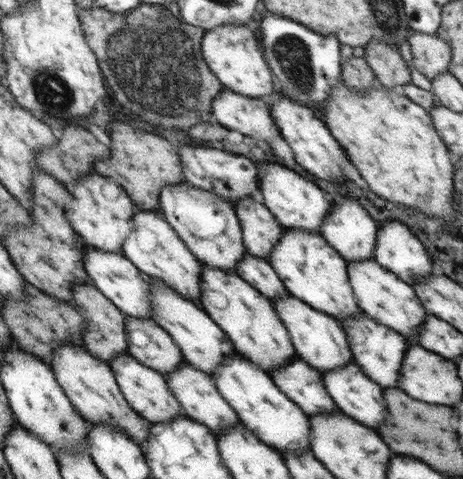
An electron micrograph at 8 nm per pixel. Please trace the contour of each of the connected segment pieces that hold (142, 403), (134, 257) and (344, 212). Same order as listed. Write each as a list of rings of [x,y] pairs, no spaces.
[[[129,352],[122,354],[112,360],[111,368],[119,383],[119,389],[122,390],[128,405],[134,409],[141,418],[150,421],[152,424],[171,423],[179,416],[182,416],[183,406],[180,405],[166,376],[156,372],[156,369],[148,368],[148,365],[142,364],[136,360]]]
[[[138,206],[134,214],[134,227],[126,238],[121,252],[134,266],[146,276],[163,280],[168,286],[176,289],[181,297],[195,301],[202,306],[202,266],[203,263],[187,247],[187,243],[178,235],[171,224],[168,224],[162,212],[145,211]]]
[[[339,194],[330,197],[332,201],[330,215],[323,220],[321,235],[328,244],[340,253],[346,262],[372,260],[376,244],[378,223],[368,214],[368,211],[352,197],[344,197]]]

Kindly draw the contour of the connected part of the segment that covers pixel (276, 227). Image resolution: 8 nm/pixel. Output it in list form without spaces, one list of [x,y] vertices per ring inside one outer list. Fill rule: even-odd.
[[[242,197],[237,202],[234,207],[242,224],[243,243],[247,252],[268,261],[272,247],[283,235],[283,227],[262,201]]]

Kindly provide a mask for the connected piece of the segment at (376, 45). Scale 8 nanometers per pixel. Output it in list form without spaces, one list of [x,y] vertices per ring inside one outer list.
[[[372,40],[365,48],[364,58],[375,72],[377,84],[394,90],[411,82],[407,63],[396,46],[390,46],[382,40]]]

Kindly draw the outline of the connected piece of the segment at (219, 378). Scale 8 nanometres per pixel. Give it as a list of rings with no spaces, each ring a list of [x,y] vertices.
[[[238,353],[226,361],[214,374],[214,381],[228,404],[238,413],[241,424],[281,455],[286,452],[312,452],[309,416],[276,387],[270,373]]]

